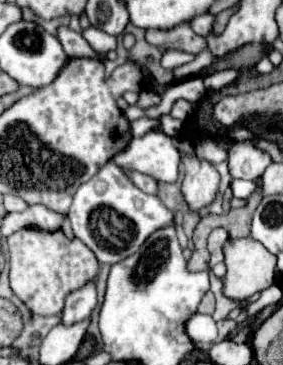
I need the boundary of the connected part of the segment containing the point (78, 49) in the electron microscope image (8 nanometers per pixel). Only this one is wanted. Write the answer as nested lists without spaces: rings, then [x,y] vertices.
[[[61,27],[61,29],[59,29],[59,41],[61,41],[61,45],[63,45],[63,51],[65,51],[67,57],[71,57],[71,59],[87,57],[87,59],[99,59],[99,61],[103,61],[103,59],[115,59],[115,57],[117,57],[115,51],[109,51],[109,53],[105,53],[105,55],[99,55],[99,53],[85,41],[85,37],[83,37],[81,33],[71,31],[69,27]]]

